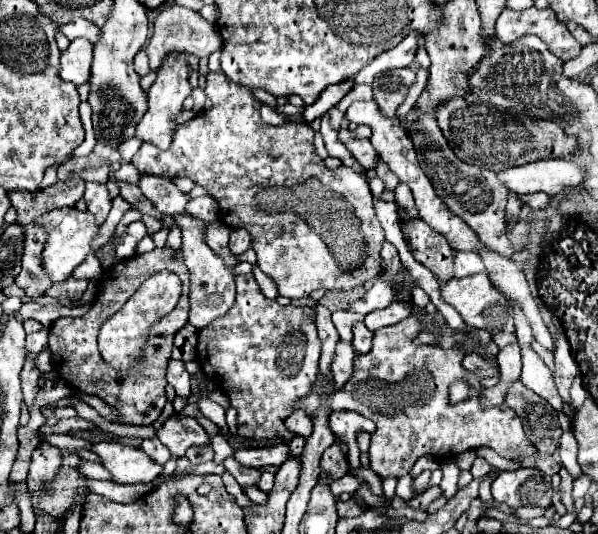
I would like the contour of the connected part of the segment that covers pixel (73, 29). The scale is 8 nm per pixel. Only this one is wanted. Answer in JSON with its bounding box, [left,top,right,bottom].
[58,18,102,44]

